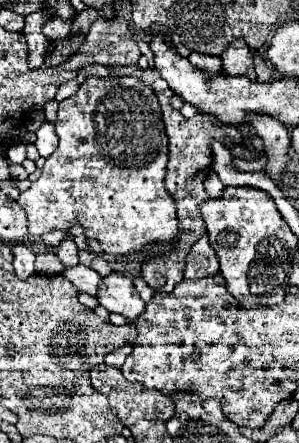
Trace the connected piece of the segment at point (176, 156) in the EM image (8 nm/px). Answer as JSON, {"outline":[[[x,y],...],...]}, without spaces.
{"outline":[[[118,66],[122,68],[122,74],[130,74],[136,76],[138,80],[146,82],[148,86],[154,88],[160,106],[162,106],[162,118],[166,124],[166,134],[170,140],[170,154],[168,154],[168,166],[166,166],[166,190],[168,194],[176,200],[176,206],[196,206],[198,202],[206,200],[206,190],[204,190],[204,180],[210,174],[212,168],[212,140],[220,140],[226,148],[234,148],[234,146],[246,146],[246,140],[242,136],[242,132],[234,126],[224,126],[220,122],[216,122],[214,118],[208,118],[206,114],[200,114],[200,118],[190,118],[186,120],[178,110],[174,110],[170,106],[170,98],[172,98],[172,90],[170,86],[162,80],[162,76],[154,70],[154,68],[138,68],[138,66]]]}

